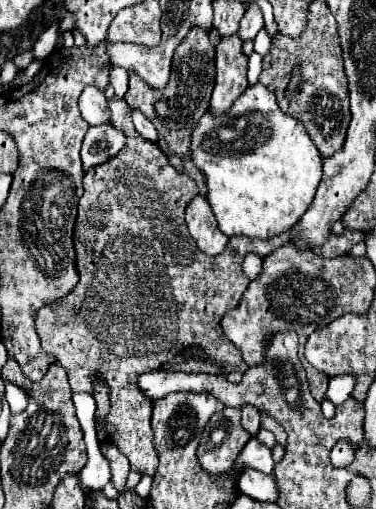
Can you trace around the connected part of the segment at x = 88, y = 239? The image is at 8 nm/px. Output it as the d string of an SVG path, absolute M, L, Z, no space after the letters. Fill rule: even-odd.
M114 96L114 98L108 102L108 108L110 108L110 112L112 112L110 124L112 124L112 126L118 126L118 128L126 134L128 144L126 144L126 148L122 150L122 154L110 158L106 164L100 164L100 166L90 168L90 170L84 174L84 196L80 198L78 218L76 218L76 228L74 228L74 238L76 238L76 244L74 244L74 246L76 246L76 266L78 266L80 282L78 282L78 286L76 286L66 298L62 298L60 302L52 302L50 306L42 306L42 310L36 312L34 322L36 322L36 332L38 332L38 336L40 336L42 348L44 348L48 354L54 354L54 356L58 358L58 364L66 368L68 382L70 382L70 388L72 388L74 392L90 392L90 394L92 394L92 380L94 380L96 374L98 374L100 378L106 380L106 384L110 386L110 402L112 402L110 414L108 414L106 424L104 424L104 426L106 426L106 436L108 436L108 440L110 440L114 446L118 446L118 450L130 460L130 470L136 470L136 472L140 472L140 474L154 476L154 474L156 474L156 468L158 468L158 454L156 454L156 450L154 450L152 430L150 430L150 406L152 406L152 400L140 392L140 388L138 388L138 384L136 384L136 382L138 382L138 376L144 374L144 372L150 372L152 368L158 368L158 366L170 362L174 356L178 356L184 348L190 348L190 346L202 346L202 348L206 350L206 354L208 354L214 362L218 362L218 364L232 364L232 366L238 366L238 368L246 368L246 362L242 362L240 350L238 350L238 348L222 334L220 320L222 320L222 316L224 316L228 310L232 310L232 308L238 306L238 302L240 302L244 290L246 290L248 284L250 284L250 280L248 280L248 278L244 276L244 272L242 272L242 260L244 260L244 256L250 254L250 252L260 254L260 256L268 256L268 254L274 252L278 246L290 242L290 240L296 236L296 234L294 234L294 228L296 228L296 226L292 226L288 232L278 234L278 236L268 238L268 240L254 240L254 238L246 238L246 236L232 236L232 238L228 240L228 246L226 246L226 250L224 250L222 254L218 254L218 256L202 254L202 250L198 250L194 238L190 238L188 228L186 228L186 222L184 222L184 210L186 210L188 202L198 194L196 182L194 182L190 176L186 176L186 174L178 172L176 168L172 168L172 166L168 164L166 154L164 154L156 144L146 142L144 138L138 138L138 132L134 130L134 124L132 124L130 108L128 108L128 104L126 104L122 98Z

